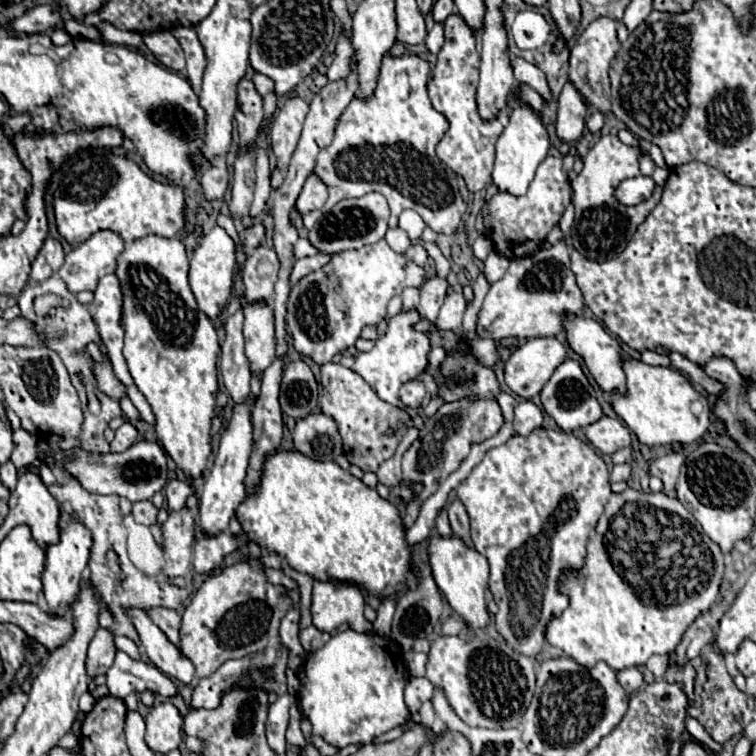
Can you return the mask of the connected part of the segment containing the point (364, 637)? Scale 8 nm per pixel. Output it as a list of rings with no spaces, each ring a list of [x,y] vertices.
[[[347,629],[335,633],[319,651],[307,655],[297,699],[303,715],[311,721],[311,733],[333,747],[351,743],[363,745],[409,721],[409,709],[403,701],[407,669],[401,655],[389,651],[379,635]]]

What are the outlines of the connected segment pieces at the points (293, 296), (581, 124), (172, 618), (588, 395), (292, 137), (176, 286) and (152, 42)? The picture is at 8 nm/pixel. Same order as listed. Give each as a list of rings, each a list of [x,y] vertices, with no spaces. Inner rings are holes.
[[[385,239],[361,249],[335,253],[327,265],[305,275],[295,287],[291,287],[285,323],[293,339],[293,349],[313,359],[317,365],[331,361],[337,353],[343,353],[349,345],[355,345],[365,325],[375,325],[387,315],[387,303],[391,297],[399,295],[407,287],[421,287],[423,283],[425,283],[425,269],[415,265],[405,255],[395,253]]]
[[[567,81],[563,85],[563,91],[557,99],[559,111],[557,111],[557,135],[561,137],[561,141],[573,143],[581,137],[583,129],[585,129],[585,117],[587,117],[587,105],[581,97],[581,93],[577,91],[577,87],[573,85],[573,81]]]
[[[149,607],[147,615],[169,637],[171,643],[175,643],[175,645],[179,643],[179,619],[181,619],[181,615],[177,615],[173,609],[165,609],[165,607]]]
[[[567,359],[555,369],[555,373],[551,375],[551,379],[547,381],[547,385],[541,391],[541,403],[547,411],[547,415],[551,415],[555,419],[555,423],[567,433],[571,433],[575,429],[583,429],[583,427],[595,423],[597,419],[601,419],[601,415],[603,415],[601,407],[595,399],[593,387],[589,385],[579,361],[575,361],[575,359]]]
[[[291,97],[283,103],[271,125],[271,147],[277,157],[277,165],[287,173],[291,155],[293,155],[301,136],[304,119],[309,111],[309,104],[299,97]]]
[[[147,235],[131,245],[125,245],[123,253],[117,259],[115,275],[121,283],[123,291],[123,313],[121,327],[125,331],[123,357],[127,361],[129,373],[137,385],[137,389],[145,395],[151,405],[157,425],[157,437],[177,467],[197,479],[207,469],[207,461],[211,455],[211,415],[215,413],[215,391],[217,391],[217,361],[221,347],[217,343],[217,333],[207,315],[203,315],[197,307],[193,291],[187,281],[189,259],[185,253],[185,245],[173,237],[157,237]]]
[[[157,31],[157,33],[145,35],[143,41],[165,67],[169,67],[173,71],[185,69],[183,49],[179,47],[179,41],[169,31]]]

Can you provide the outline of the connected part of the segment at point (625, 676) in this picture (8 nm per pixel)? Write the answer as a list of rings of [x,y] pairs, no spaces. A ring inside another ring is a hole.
[[[621,669],[617,673],[617,681],[621,683],[621,687],[627,691],[627,693],[635,693],[641,685],[643,685],[643,675],[639,673],[639,669]]]

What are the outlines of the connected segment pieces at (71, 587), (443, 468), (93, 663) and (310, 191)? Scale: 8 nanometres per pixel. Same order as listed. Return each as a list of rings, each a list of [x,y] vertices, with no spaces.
[[[63,511],[59,527],[61,527],[61,541],[57,545],[51,545],[47,549],[47,559],[45,559],[45,573],[43,573],[43,593],[45,599],[49,603],[49,613],[51,615],[65,615],[79,593],[79,577],[83,573],[83,569],[87,567],[87,559],[89,559],[89,551],[91,551],[91,533],[83,527],[83,523],[79,521],[71,521],[69,513]]]
[[[481,399],[443,403],[439,407],[439,411],[433,417],[429,417],[425,427],[419,431],[419,437],[405,451],[403,461],[401,461],[401,467],[403,467],[401,483],[421,483],[423,485],[421,491],[417,491],[413,495],[413,499],[407,503],[407,517],[405,517],[407,529],[417,519],[421,505],[437,491],[437,487],[447,479],[447,475],[453,473],[461,465],[461,461],[469,455],[471,445],[493,437],[501,429],[501,425],[503,425],[503,415],[501,415],[497,401],[481,401]]]
[[[99,629],[95,633],[95,639],[91,641],[91,647],[87,651],[87,675],[89,677],[97,677],[97,675],[105,675],[107,667],[111,667],[115,659],[115,643],[113,643],[113,635],[109,629]]]
[[[311,175],[305,181],[305,185],[301,189],[301,195],[295,201],[295,211],[305,215],[313,209],[321,209],[325,201],[327,201],[327,189],[323,187],[323,183],[319,183],[319,179],[315,179],[315,175]]]

